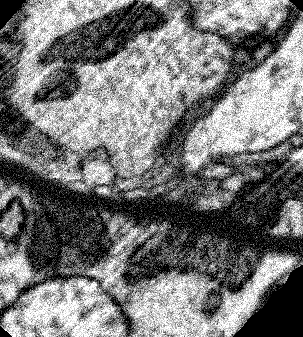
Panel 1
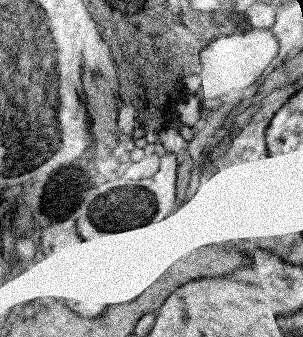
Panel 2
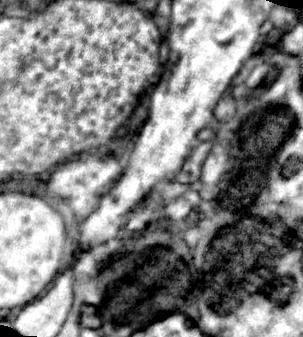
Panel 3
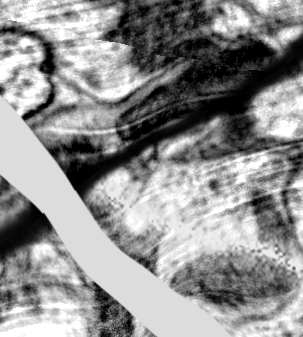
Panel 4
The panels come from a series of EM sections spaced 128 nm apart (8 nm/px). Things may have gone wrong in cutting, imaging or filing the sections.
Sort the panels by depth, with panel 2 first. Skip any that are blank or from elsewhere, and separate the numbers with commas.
2, 4, 1, 3

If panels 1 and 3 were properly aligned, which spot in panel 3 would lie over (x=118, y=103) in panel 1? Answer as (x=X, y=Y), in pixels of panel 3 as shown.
(x=64, y=115)

